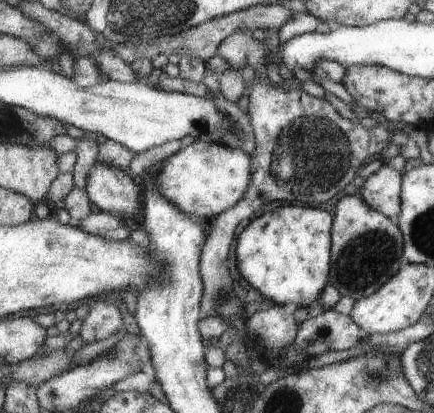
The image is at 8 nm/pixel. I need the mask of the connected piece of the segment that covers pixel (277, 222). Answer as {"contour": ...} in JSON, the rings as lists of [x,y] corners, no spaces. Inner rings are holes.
{"contour":[[[281,205],[261,213],[237,235],[237,267],[263,299],[275,305],[306,307],[317,301],[329,277],[331,213],[310,206]]]}

